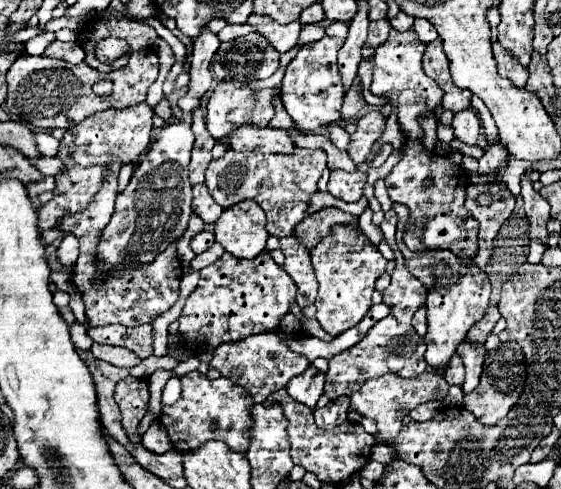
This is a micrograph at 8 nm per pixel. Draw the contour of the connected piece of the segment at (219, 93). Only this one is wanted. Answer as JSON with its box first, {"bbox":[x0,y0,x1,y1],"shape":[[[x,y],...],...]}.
{"bbox":[206,82,278,140],"shape":[[[218,82],[216,88],[212,90],[212,96],[210,96],[208,106],[206,106],[208,132],[216,140],[220,140],[220,138],[228,136],[232,130],[236,130],[236,126],[250,124],[250,126],[256,126],[256,128],[266,128],[268,122],[274,118],[272,98],[276,94],[278,94],[276,88],[266,88],[262,92],[256,92],[242,82]]]}

